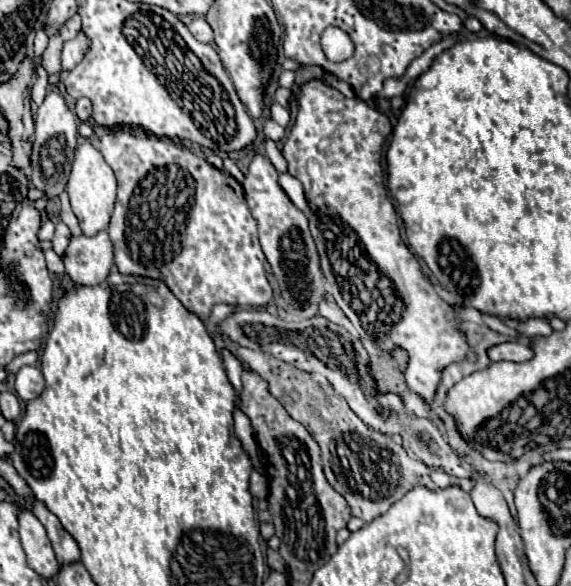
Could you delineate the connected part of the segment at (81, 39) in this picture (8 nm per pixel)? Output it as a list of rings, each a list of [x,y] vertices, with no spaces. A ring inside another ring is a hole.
[[[79,32],[75,40],[65,42],[63,50],[61,50],[61,66],[63,66],[63,70],[75,68],[83,60],[83,56],[89,52],[89,48],[91,48],[91,42],[87,40],[87,36],[83,36],[83,32]]]

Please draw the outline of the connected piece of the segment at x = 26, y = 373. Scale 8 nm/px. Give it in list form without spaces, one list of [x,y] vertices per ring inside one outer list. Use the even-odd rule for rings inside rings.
[[[23,366],[17,372],[15,390],[17,390],[17,396],[23,402],[29,402],[29,400],[37,398],[43,392],[43,374],[41,374],[41,370],[37,366]]]

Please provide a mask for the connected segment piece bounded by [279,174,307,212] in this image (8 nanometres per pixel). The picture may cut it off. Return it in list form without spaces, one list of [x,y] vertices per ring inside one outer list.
[[[279,174],[279,184],[281,184],[281,188],[287,192],[287,196],[291,198],[291,202],[293,202],[299,210],[307,212],[307,198],[305,198],[305,192],[303,192],[301,182],[299,182],[297,178],[293,178],[291,174]]]

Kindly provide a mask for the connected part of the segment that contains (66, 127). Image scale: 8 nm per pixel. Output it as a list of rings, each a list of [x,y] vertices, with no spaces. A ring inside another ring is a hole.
[[[51,90],[51,92],[47,92],[43,104],[37,108],[33,156],[31,156],[31,166],[33,166],[31,184],[41,188],[49,200],[57,198],[67,184],[75,146],[77,146],[77,116],[67,106],[65,98],[59,92]]]

